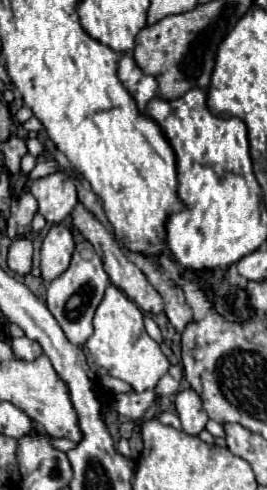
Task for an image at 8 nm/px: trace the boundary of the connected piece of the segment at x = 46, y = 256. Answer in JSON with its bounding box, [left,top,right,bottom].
[41,224,75,282]

